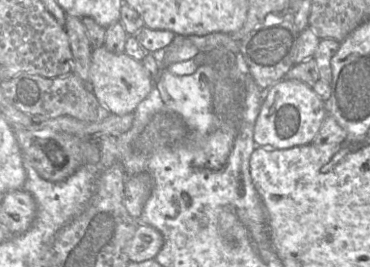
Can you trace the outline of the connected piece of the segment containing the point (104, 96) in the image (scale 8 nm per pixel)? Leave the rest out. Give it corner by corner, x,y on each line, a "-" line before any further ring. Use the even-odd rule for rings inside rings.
102,46
92,50
88,85
105,109
112,115
121,116
133,114
155,86
155,80
141,61
124,53
112,53

